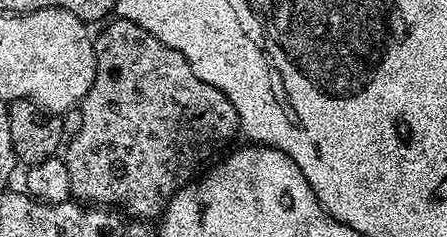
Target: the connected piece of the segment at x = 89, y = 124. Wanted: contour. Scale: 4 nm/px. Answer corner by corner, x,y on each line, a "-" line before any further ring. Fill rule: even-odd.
120,17
108,21
103,28
93,38
93,88
89,88
78,105
83,123
79,132
70,135
61,154
65,168
69,168
71,198
80,204
102,204
111,208
123,190
140,190
144,212
157,216
175,191
200,173
199,166
206,167
216,157
215,150
222,151
222,146
240,133
239,113
225,92
213,88
213,84
205,84
205,80
195,75
181,52
161,44
161,40
145,32
145,28
137,28
137,24

